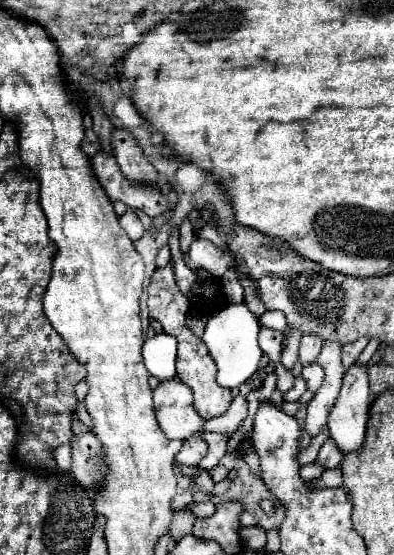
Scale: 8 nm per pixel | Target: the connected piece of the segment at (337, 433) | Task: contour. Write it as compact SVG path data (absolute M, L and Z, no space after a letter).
M349 367L349 371L343 377L341 393L329 413L329 437L335 441L343 457L351 451L361 451L365 443L365 429L367 429L367 411L369 411L371 399L369 399L369 383L367 383L367 371L365 367Z

